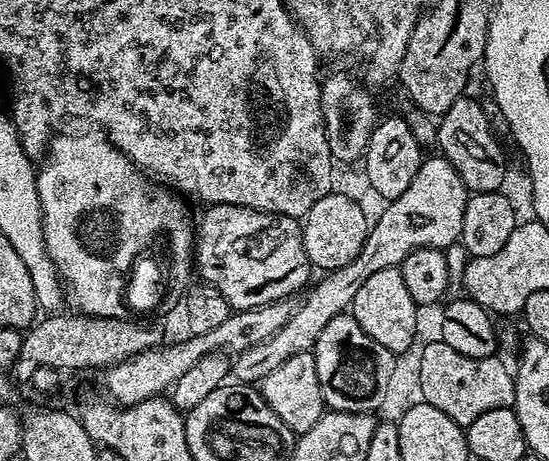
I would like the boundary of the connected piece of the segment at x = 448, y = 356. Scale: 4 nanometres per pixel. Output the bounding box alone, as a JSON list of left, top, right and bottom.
[420,343,514,429]

